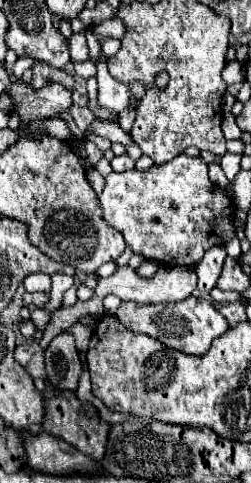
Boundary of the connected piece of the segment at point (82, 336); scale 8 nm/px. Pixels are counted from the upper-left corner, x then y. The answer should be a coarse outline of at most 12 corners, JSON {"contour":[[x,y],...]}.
{"contour":[[82,324],[70,326],[80,352],[88,350],[90,332]]}

